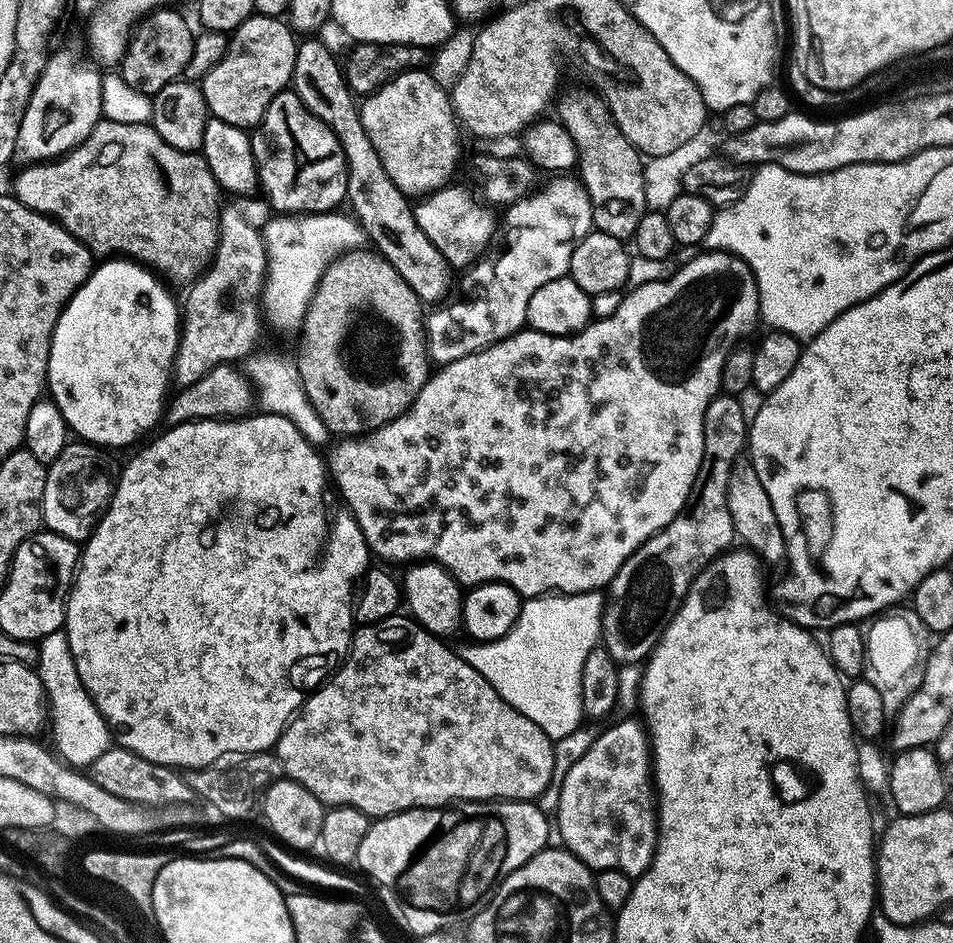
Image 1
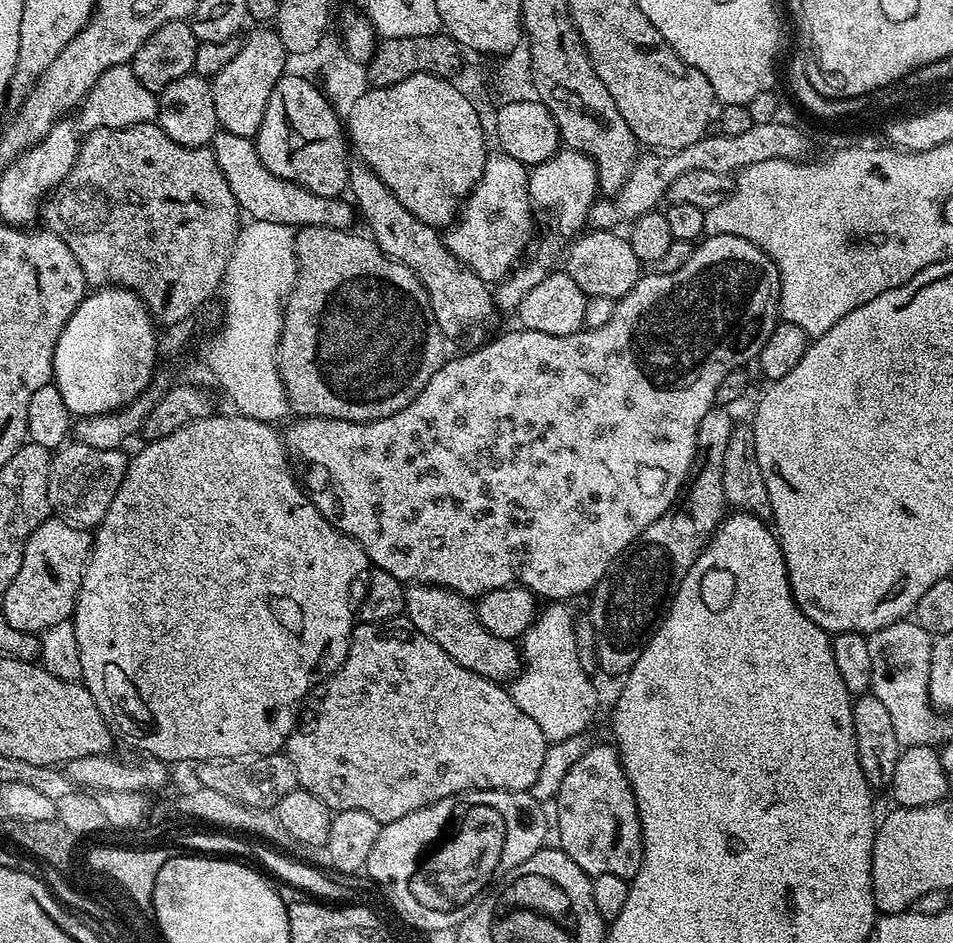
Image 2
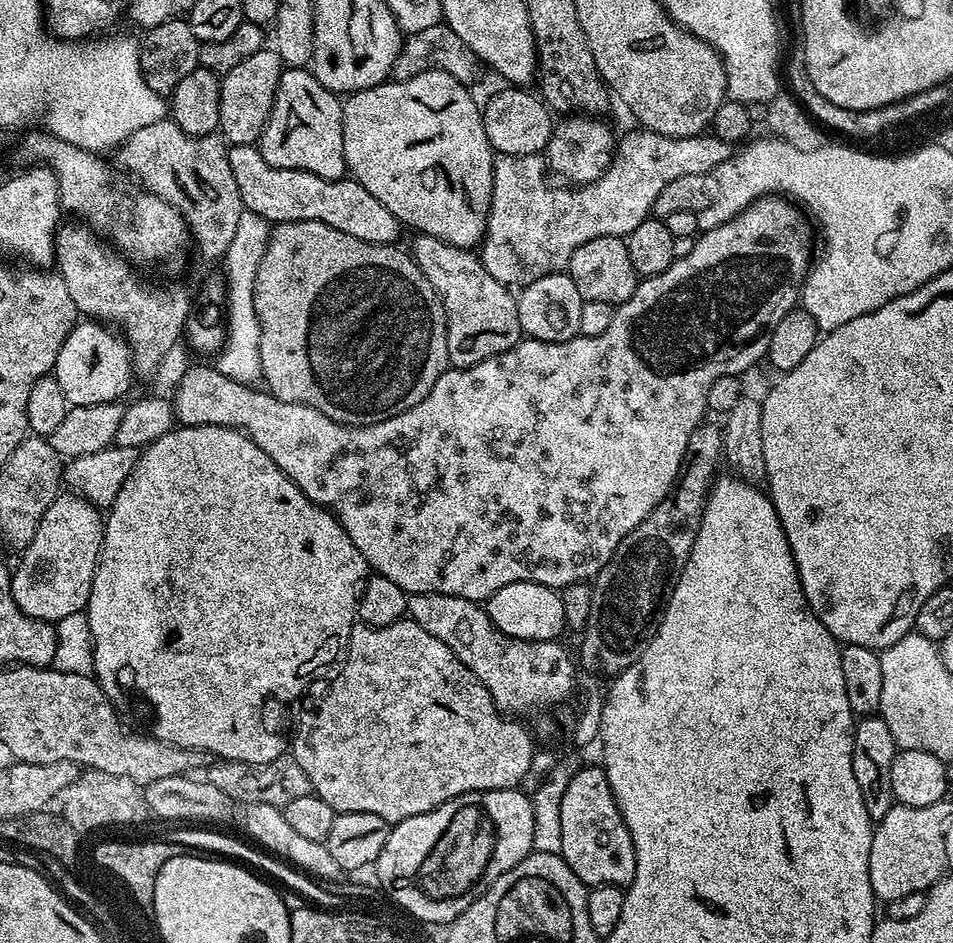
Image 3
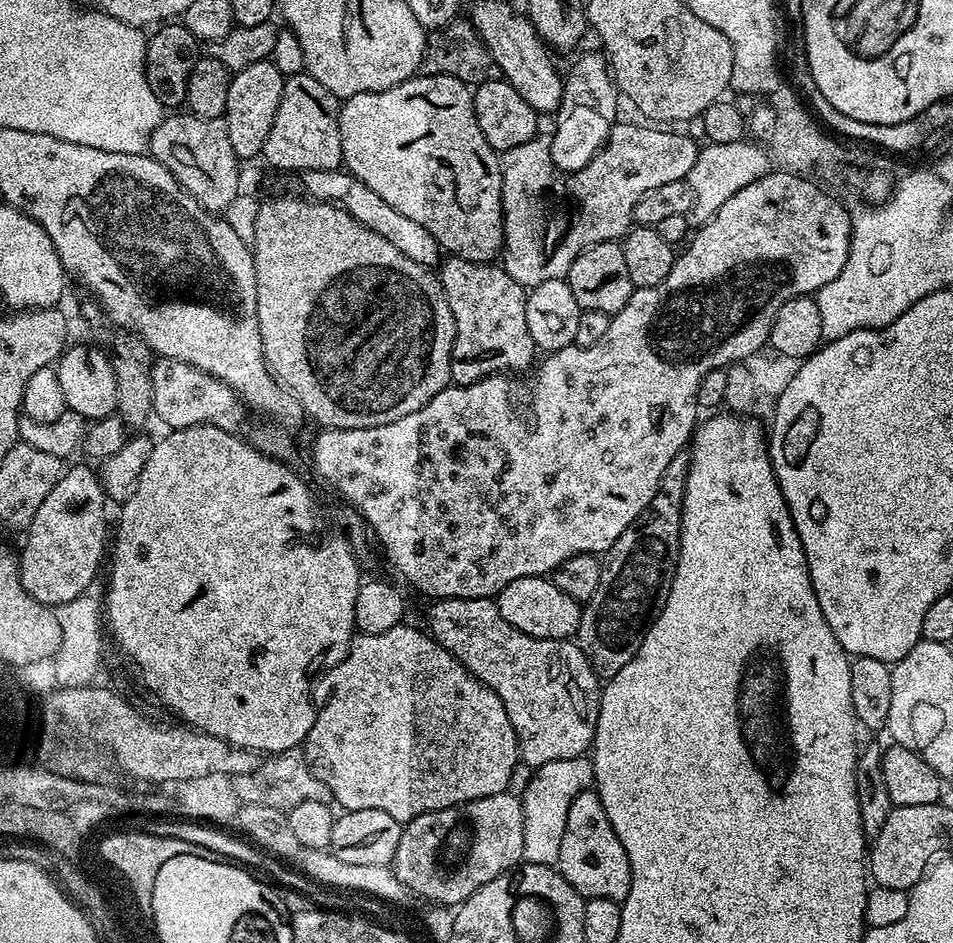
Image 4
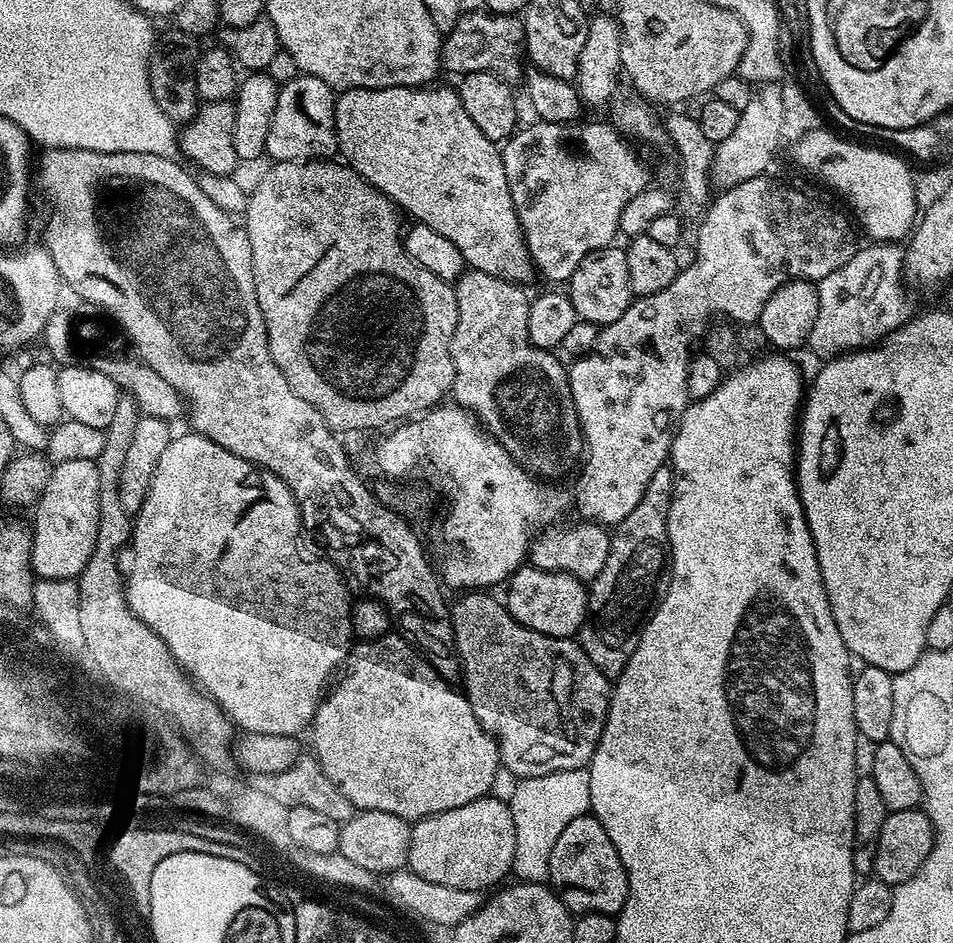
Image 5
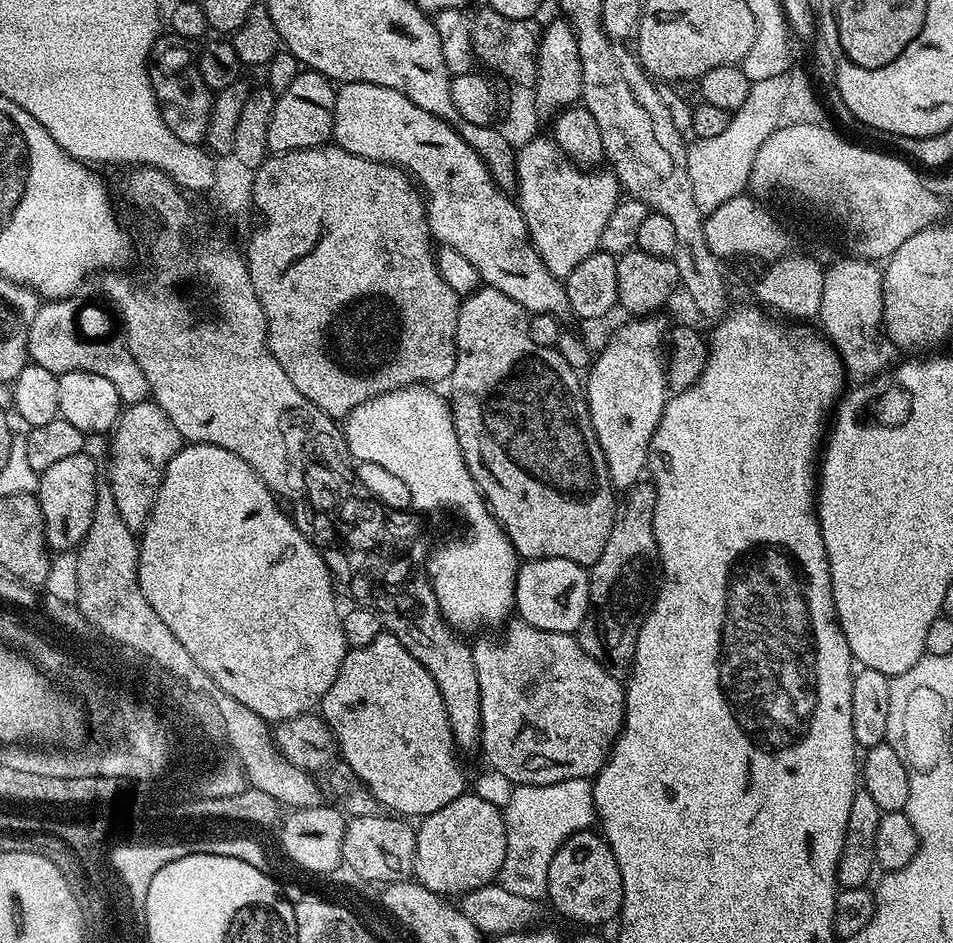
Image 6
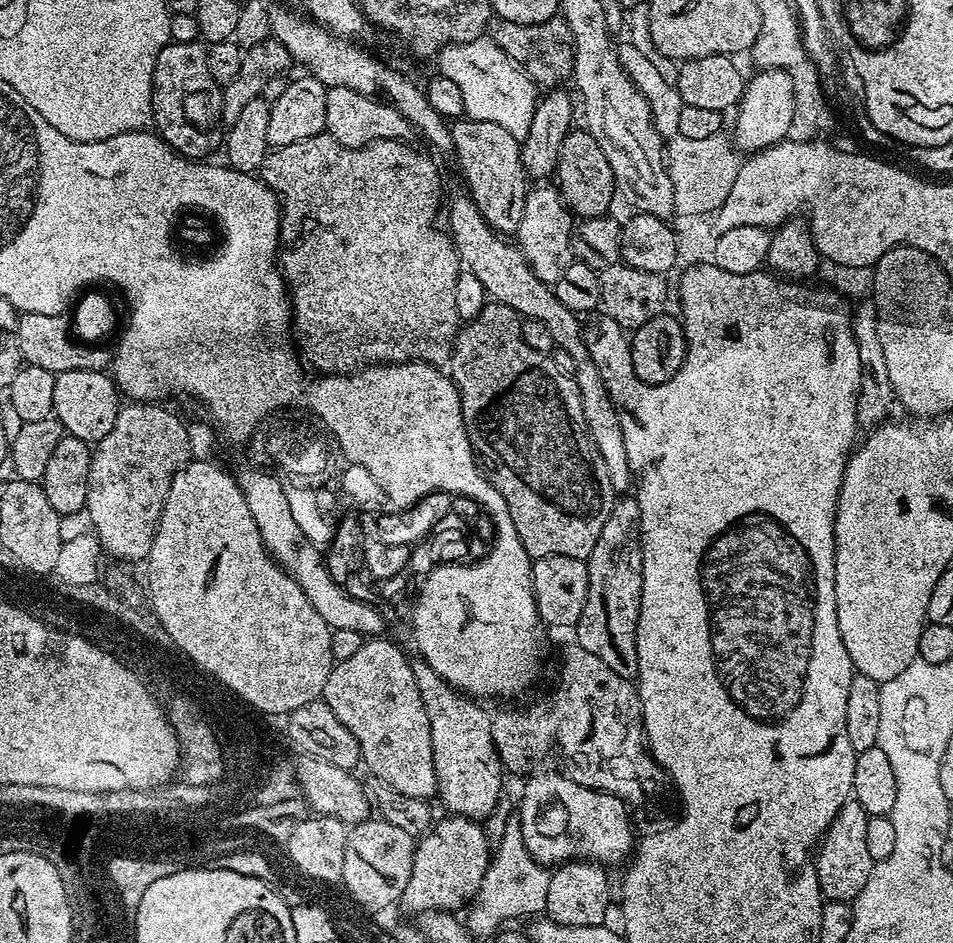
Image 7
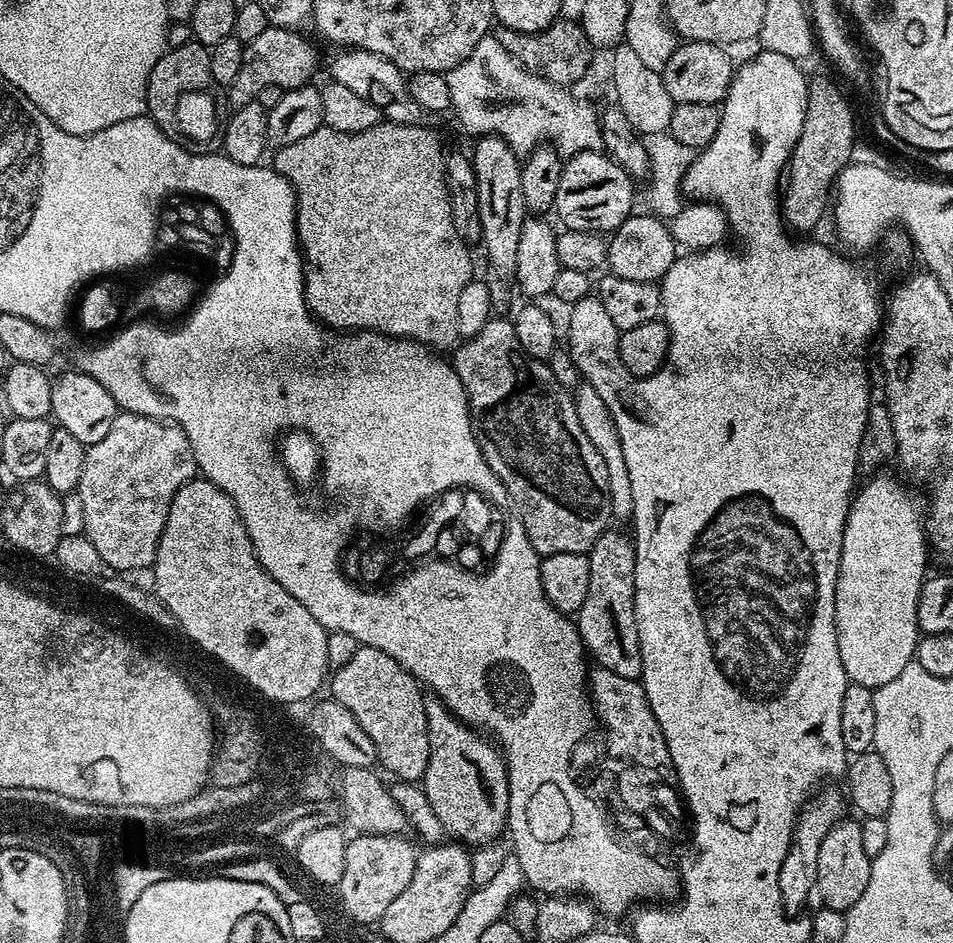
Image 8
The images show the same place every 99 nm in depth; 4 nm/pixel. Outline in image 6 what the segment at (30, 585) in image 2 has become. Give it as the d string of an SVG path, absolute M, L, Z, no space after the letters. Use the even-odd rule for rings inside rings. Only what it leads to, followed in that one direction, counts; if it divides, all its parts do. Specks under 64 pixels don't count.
M87 451L70 454L69 457L54 462L50 470L39 473L40 484L34 495L42 506L46 542L53 553L79 549L90 530L90 518L94 518L98 477L96 464L89 454Z

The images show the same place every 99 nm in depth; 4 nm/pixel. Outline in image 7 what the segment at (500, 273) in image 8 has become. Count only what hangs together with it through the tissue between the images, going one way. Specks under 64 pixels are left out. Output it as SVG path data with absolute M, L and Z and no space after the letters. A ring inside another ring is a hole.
M456 118L451 121L454 157L464 171L470 195L478 206L482 218L495 232L519 233L522 214L526 210L526 198L530 191L530 177L524 168L521 141L510 134L498 122L482 122L471 118Z

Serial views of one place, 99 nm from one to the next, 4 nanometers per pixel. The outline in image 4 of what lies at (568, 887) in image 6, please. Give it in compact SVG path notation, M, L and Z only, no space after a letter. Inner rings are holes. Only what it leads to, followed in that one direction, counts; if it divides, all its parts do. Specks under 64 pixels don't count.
M594 790L578 794L570 802L566 834L562 834L562 850L558 850L555 867L585 900L610 898L623 902L630 894L632 875L628 855L622 850L622 842L618 842L618 834L614 834L614 826L610 826L610 818L606 818L606 810L602 810L602 802Z

